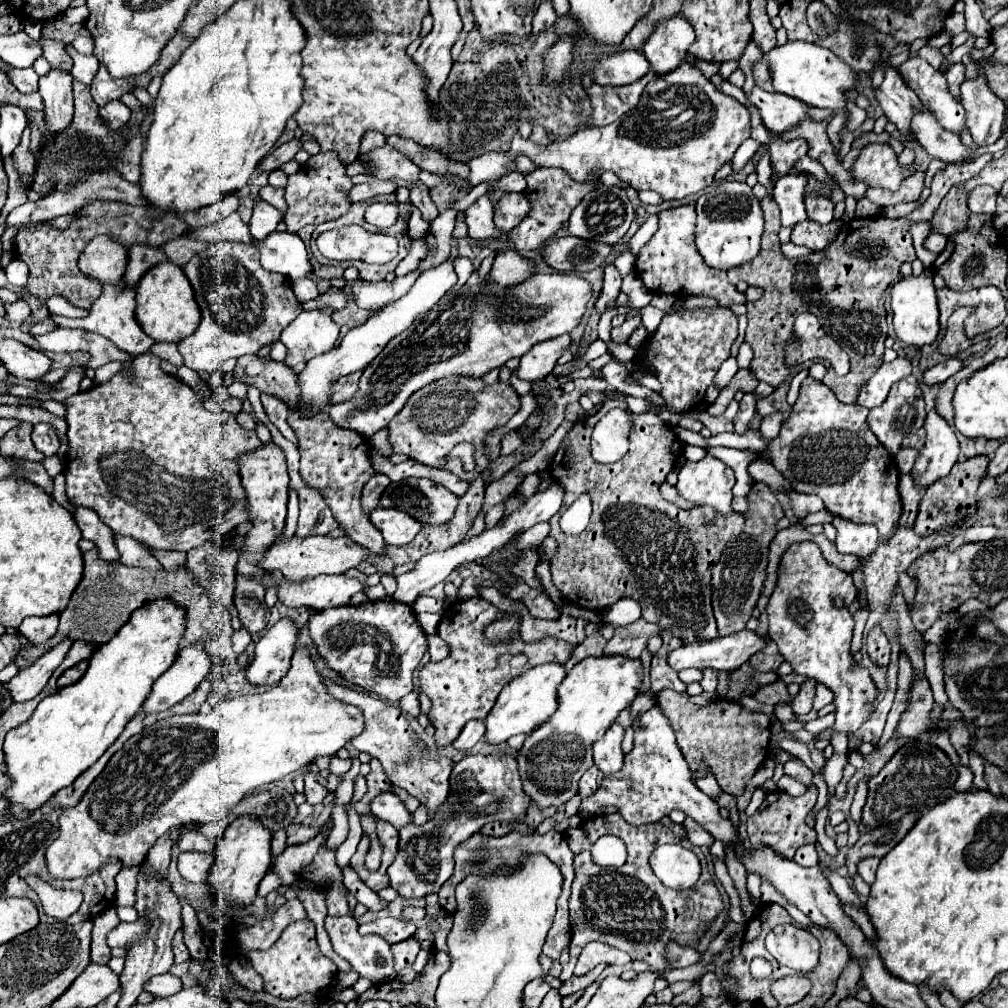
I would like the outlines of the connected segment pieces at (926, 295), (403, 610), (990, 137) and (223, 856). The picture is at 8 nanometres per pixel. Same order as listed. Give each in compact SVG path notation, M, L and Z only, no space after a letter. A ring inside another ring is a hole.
M921 272L919 276L913 274L905 276L889 288L889 294L891 294L893 324L895 324L897 338L915 346L933 344L939 334L939 310L937 310L937 298L935 298L935 286L931 274Z
M377 600L361 606L327 608L311 616L309 628L319 654L349 682L377 692L389 702L397 702L413 690L413 670L427 650L427 634L421 630L411 606ZM369 624L377 630L371 632Z
M977 64L979 76L967 78L961 84L961 104L967 110L967 128L979 146L993 144L1003 134L1005 102L987 86L985 68Z
M233 820L229 824L227 832L217 842L217 850L215 850L217 860L209 876L209 882L213 884L217 894L229 898L235 904L253 902L261 878L271 866L271 838L273 834L269 832L269 828L261 828L257 820Z

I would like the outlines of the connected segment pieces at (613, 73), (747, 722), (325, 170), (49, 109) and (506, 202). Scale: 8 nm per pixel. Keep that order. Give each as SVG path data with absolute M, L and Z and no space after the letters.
M627 50L627 52L615 52L601 56L601 62L593 68L595 70L595 82L601 86L621 86L621 84L633 84L633 80L639 80L649 72L649 62L643 56L643 52Z
M675 690L659 692L657 704L669 718L671 728L677 736L677 746L681 748L691 772L695 772L697 764L705 760L723 792L729 792L733 796L743 794L747 782L767 758L771 736L769 716L765 716L763 712L745 710L741 704L727 698L719 698L705 706L695 706L689 702L687 694L679 694Z
M319 152L311 156L295 174L289 176L285 186L285 224L289 232L299 232L305 224L321 224L325 220L337 220L351 208L349 192L353 188L347 176L347 164L337 156L337 152Z
M51 68L49 74L39 78L39 94L43 96L45 102L45 136L53 136L59 130L67 128L67 124L73 118L73 74L71 70L59 70L59 68Z
M507 192L495 204L493 222L495 222L497 230L509 232L511 228L515 228L521 222L521 218L525 218L527 212L529 212L529 200L525 200L525 194Z

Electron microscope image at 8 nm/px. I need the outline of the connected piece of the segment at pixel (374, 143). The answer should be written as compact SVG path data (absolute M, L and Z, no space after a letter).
M367 132L361 140L361 152L371 152L373 148L381 148L385 144L385 136L381 132Z

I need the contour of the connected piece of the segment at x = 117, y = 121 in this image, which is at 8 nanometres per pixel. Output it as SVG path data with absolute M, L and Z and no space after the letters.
M113 100L101 108L101 116L111 128L119 128L121 124L125 124L125 120L131 118L131 108L127 108L121 100Z

